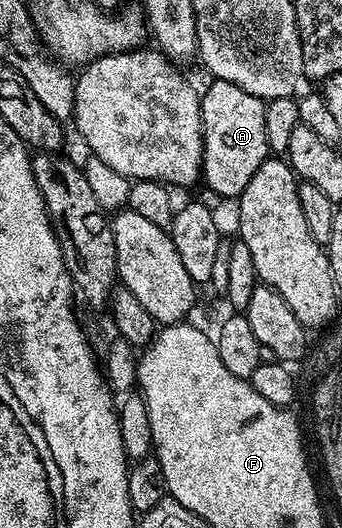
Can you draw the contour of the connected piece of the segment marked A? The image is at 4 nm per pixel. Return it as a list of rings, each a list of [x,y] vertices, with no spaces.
[[[220,82],[210,83],[212,86],[201,94],[201,124],[203,125],[203,172],[202,181],[215,194],[223,198],[238,199],[245,192],[245,184],[253,180],[253,172],[261,168],[261,164],[269,157],[267,141],[265,140],[265,108],[264,99],[245,92],[245,88],[237,88],[237,84]]]

